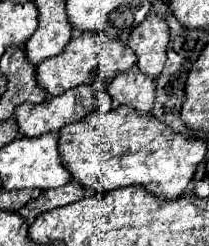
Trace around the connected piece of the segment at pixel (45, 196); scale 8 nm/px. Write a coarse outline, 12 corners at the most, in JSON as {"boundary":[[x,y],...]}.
{"boundary":[[77,181],[43,191],[19,215],[29,223],[57,207],[83,199]]}

